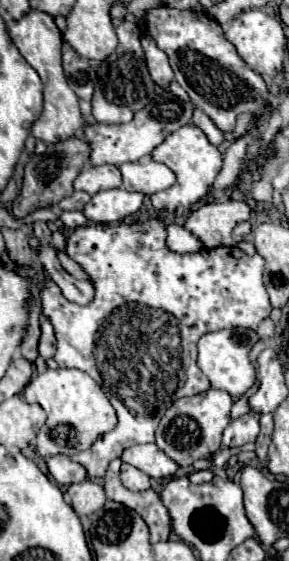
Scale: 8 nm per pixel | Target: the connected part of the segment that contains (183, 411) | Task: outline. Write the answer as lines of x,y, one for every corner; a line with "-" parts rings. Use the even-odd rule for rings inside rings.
216,388
176,400
160,420
160,426
156,430
156,444
182,468
192,466
192,462
198,458
210,458
220,448
222,432
230,422
232,404
234,402
230,394

